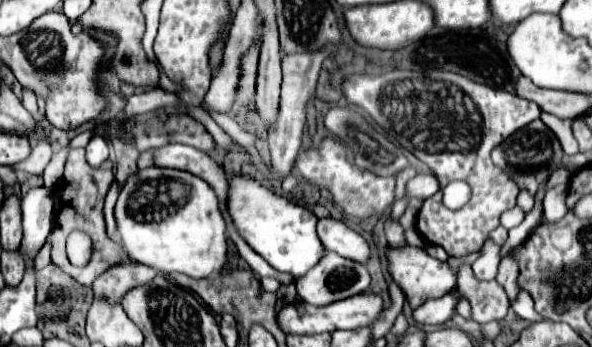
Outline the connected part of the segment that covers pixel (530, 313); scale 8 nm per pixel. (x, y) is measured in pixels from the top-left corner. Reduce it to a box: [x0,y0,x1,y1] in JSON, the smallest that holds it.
[512,291,544,323]

